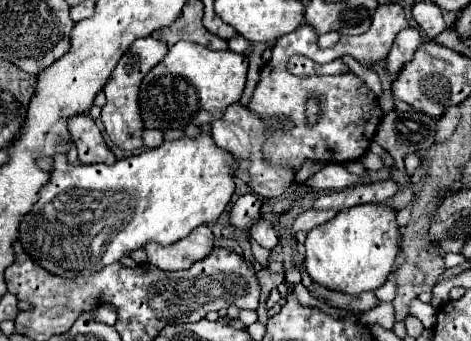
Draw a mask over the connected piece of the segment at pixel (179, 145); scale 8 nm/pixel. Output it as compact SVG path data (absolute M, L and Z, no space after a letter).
M201 134L195 140L185 136L181 140L163 142L159 148L117 160L111 166L81 162L71 164L65 152L59 152L55 158L51 182L39 192L39 200L21 220L19 242L33 262L39 266L43 264L47 272L65 278L91 276L97 270L129 256L133 250L143 248L147 242L171 246L197 226L215 222L227 208L235 190L231 176L231 166L235 160L231 154L223 154L223 150L211 142L211 134Z

